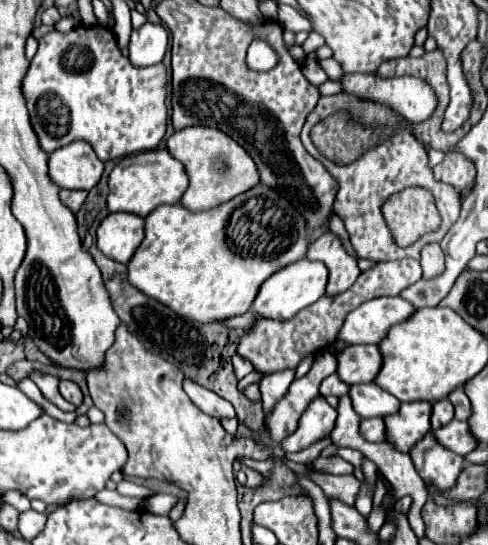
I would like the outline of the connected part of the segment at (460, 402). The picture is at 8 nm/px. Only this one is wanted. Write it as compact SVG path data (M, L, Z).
M454 389L454 391L448 395L448 399L450 399L450 401L452 401L452 405L454 405L456 419L462 419L462 421L466 421L466 419L470 417L472 409L470 409L470 399L466 397L464 389Z

